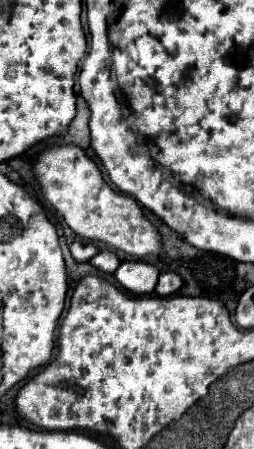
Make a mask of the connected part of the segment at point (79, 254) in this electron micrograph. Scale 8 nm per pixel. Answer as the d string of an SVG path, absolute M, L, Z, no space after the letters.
M74 242L74 244L70 246L70 252L72 252L74 260L78 260L78 262L88 262L88 260L98 252L98 250L96 250L96 246L92 246L92 244Z

